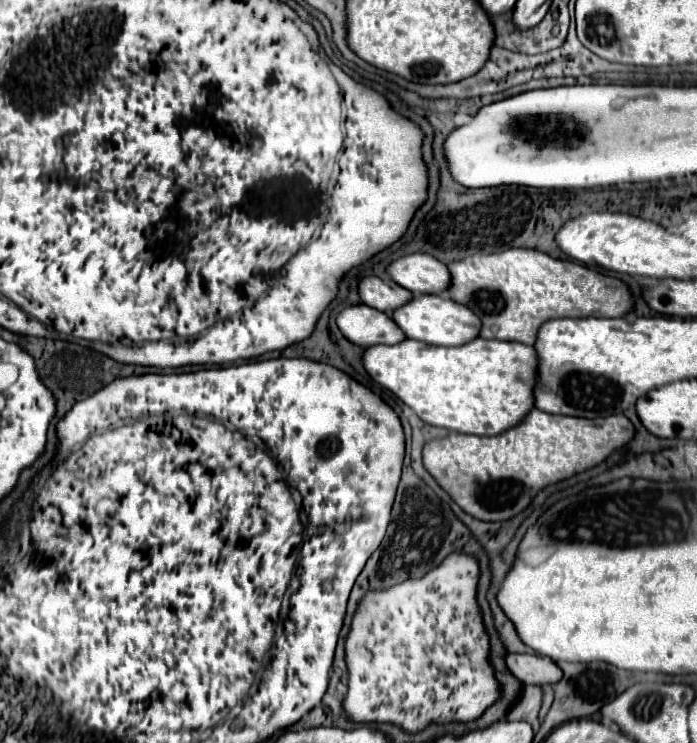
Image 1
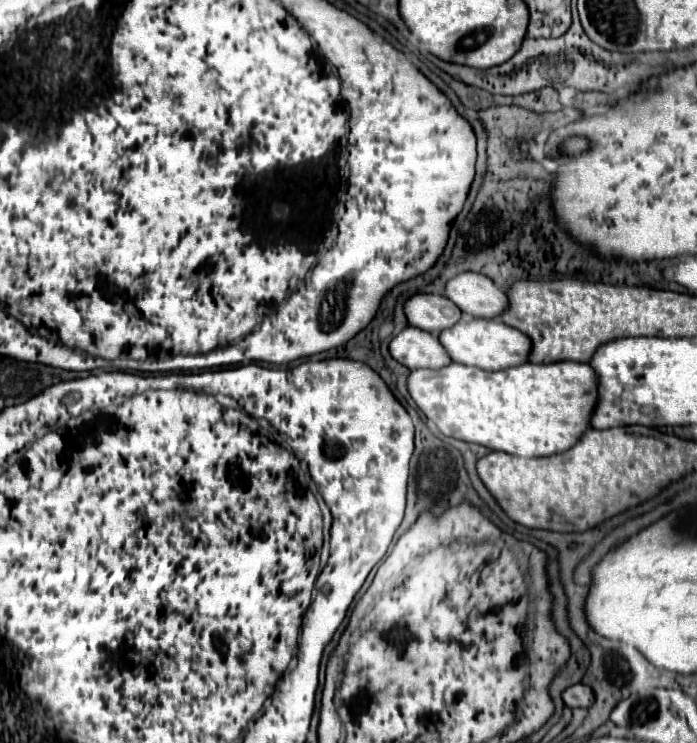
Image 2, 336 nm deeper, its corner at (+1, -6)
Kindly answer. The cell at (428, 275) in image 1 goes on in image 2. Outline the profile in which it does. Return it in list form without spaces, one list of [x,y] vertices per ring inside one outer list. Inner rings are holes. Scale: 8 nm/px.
[[[462,272],[446,284],[446,296],[468,316],[500,318],[500,310],[508,306],[504,290],[488,276],[478,272]]]

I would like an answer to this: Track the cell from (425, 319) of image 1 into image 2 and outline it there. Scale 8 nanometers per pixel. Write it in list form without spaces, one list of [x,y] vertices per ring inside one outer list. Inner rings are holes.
[[[464,316],[456,326],[442,330],[440,342],[454,362],[476,366],[490,372],[506,370],[528,362],[528,350],[532,350],[532,342],[528,342],[528,338],[524,338],[524,334],[520,334],[518,330],[512,330],[512,326],[506,326],[504,322],[498,320],[484,320],[470,316]]]

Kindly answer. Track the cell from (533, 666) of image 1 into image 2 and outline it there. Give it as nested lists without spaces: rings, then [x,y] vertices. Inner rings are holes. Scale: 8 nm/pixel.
[[[576,684],[576,686],[570,686],[564,690],[562,694],[564,698],[564,704],[568,708],[586,708],[586,706],[592,706],[592,688],[586,686],[586,684]]]

